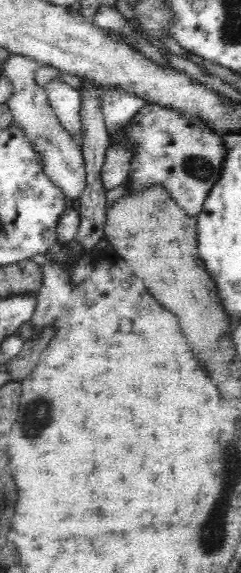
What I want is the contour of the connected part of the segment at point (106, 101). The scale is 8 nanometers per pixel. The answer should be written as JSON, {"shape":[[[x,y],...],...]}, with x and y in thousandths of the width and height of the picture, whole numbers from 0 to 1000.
{"shape":[[[423,162],[419,188],[452,232],[515,222],[531,208],[589,187],[606,176],[552,162]]]}

